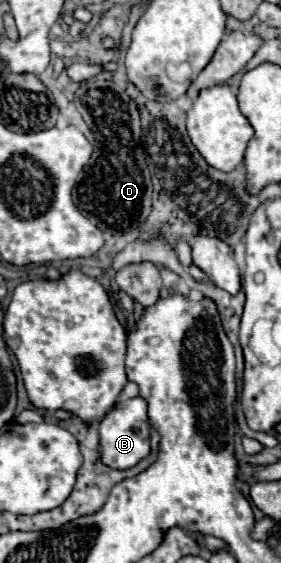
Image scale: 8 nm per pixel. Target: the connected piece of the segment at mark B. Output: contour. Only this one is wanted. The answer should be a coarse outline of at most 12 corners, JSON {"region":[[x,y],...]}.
{"region":[[144,398],[100,422],[102,462],[128,470],[150,454]]}

